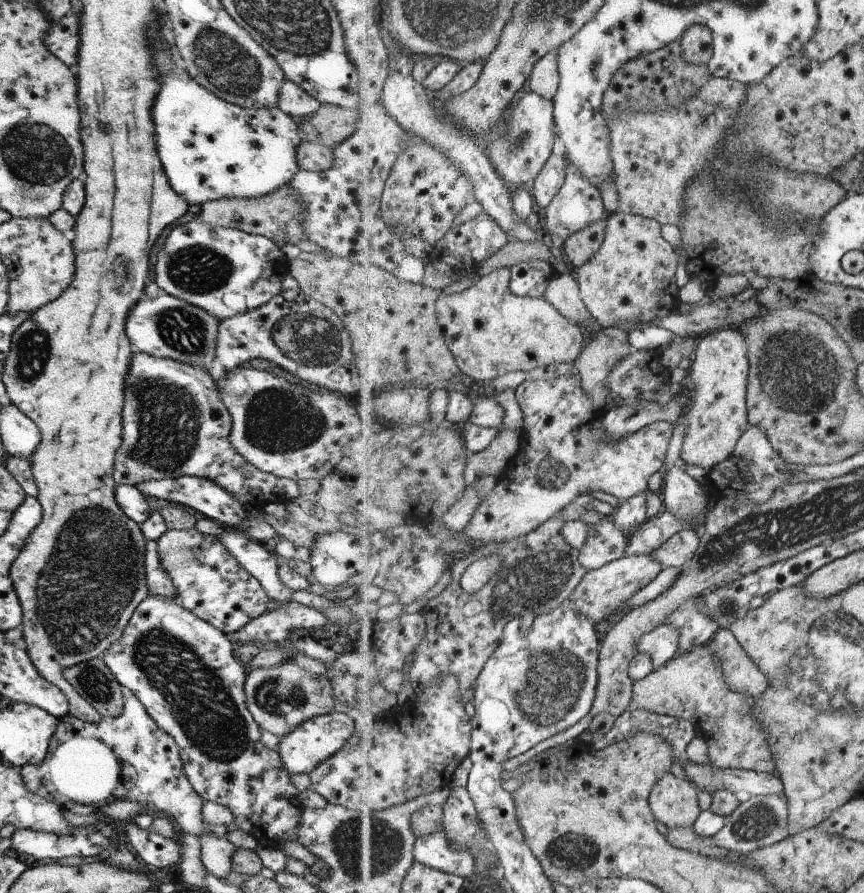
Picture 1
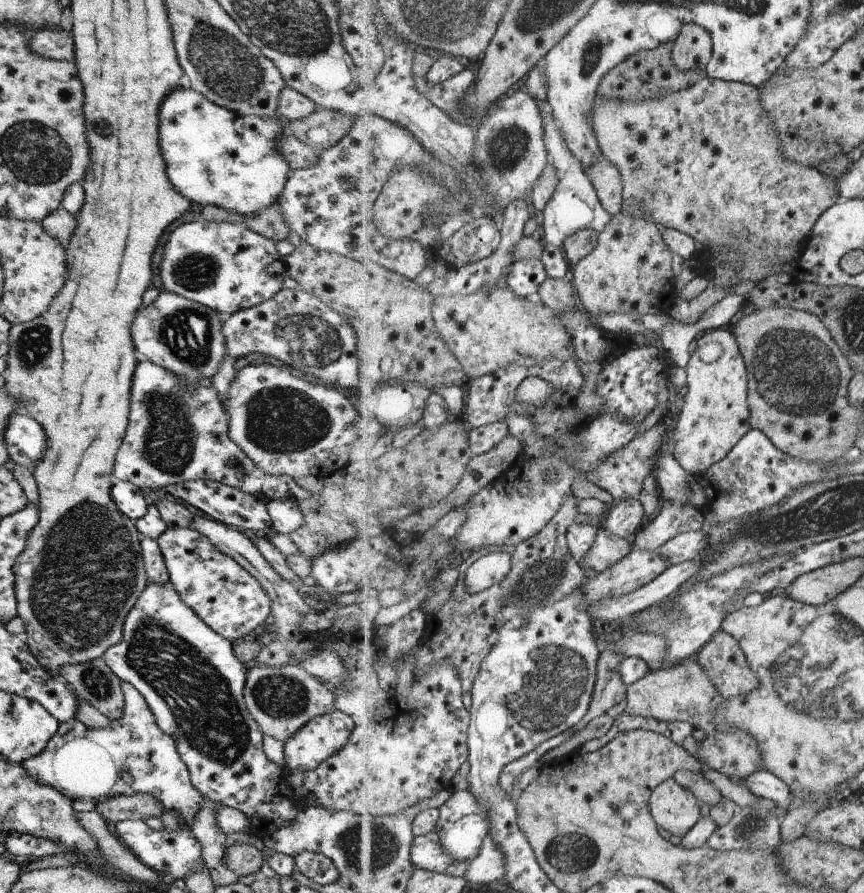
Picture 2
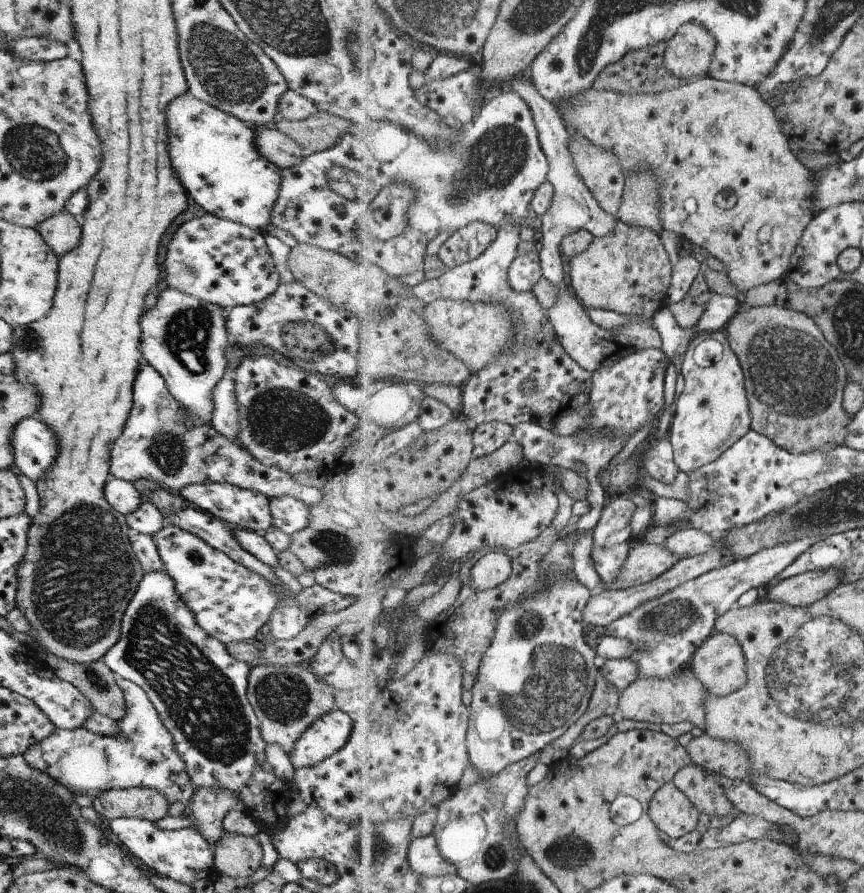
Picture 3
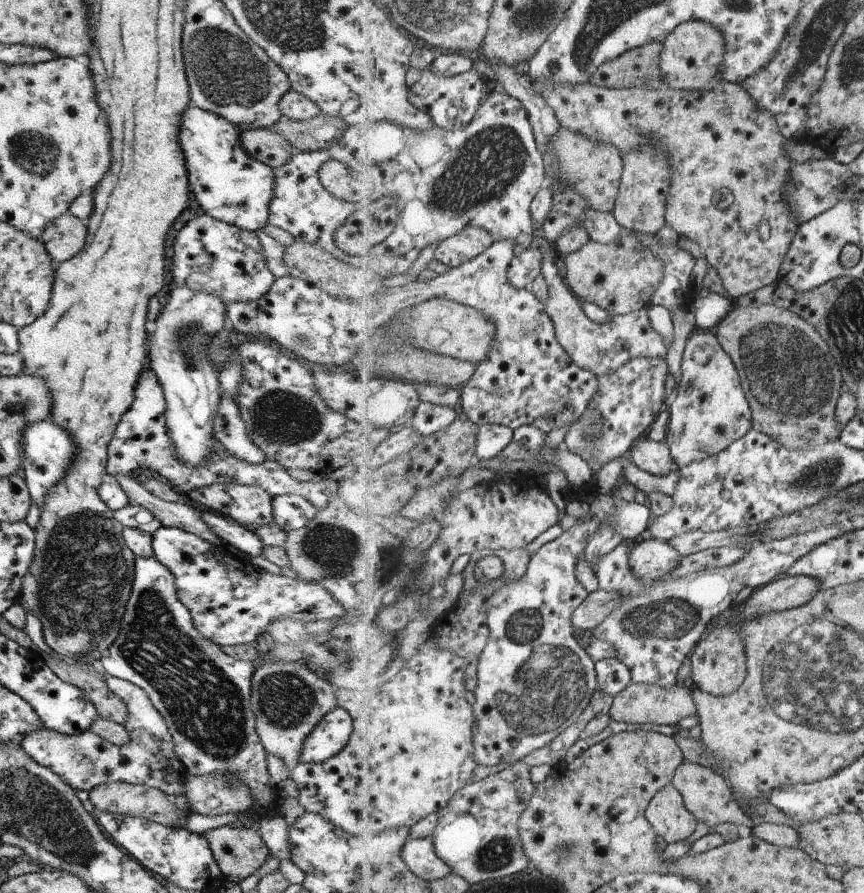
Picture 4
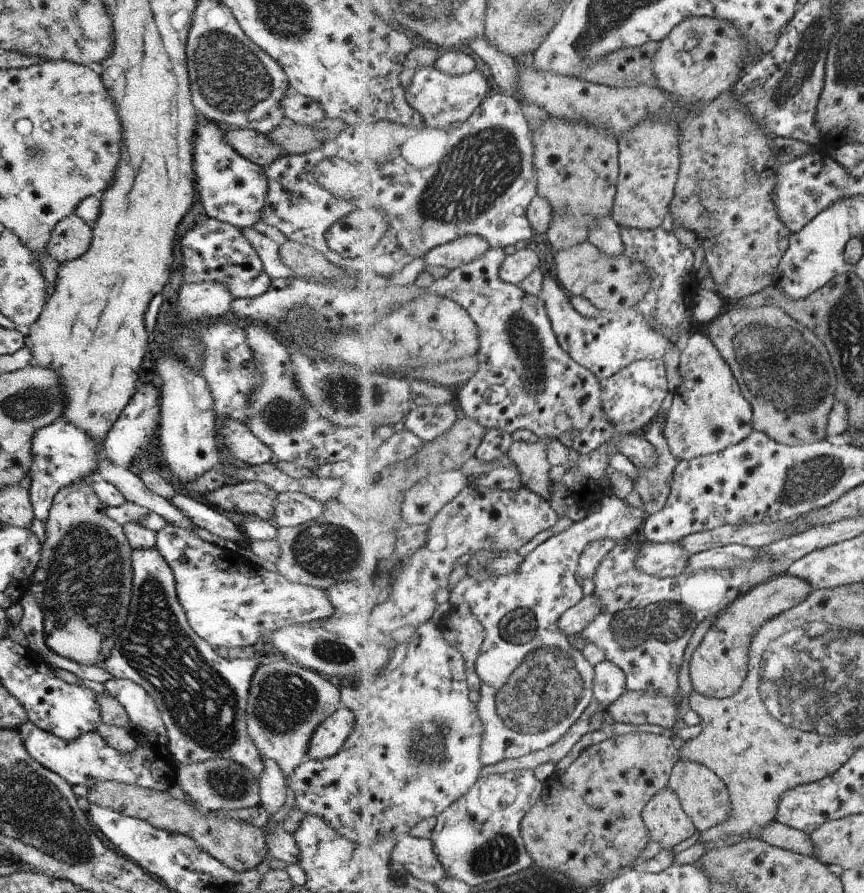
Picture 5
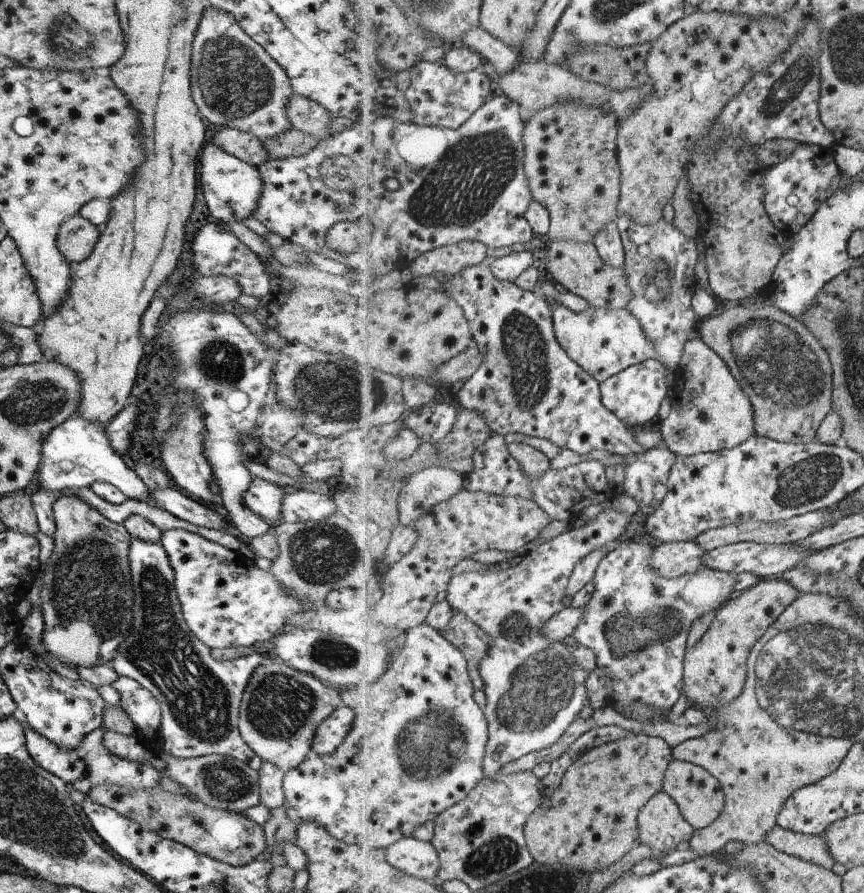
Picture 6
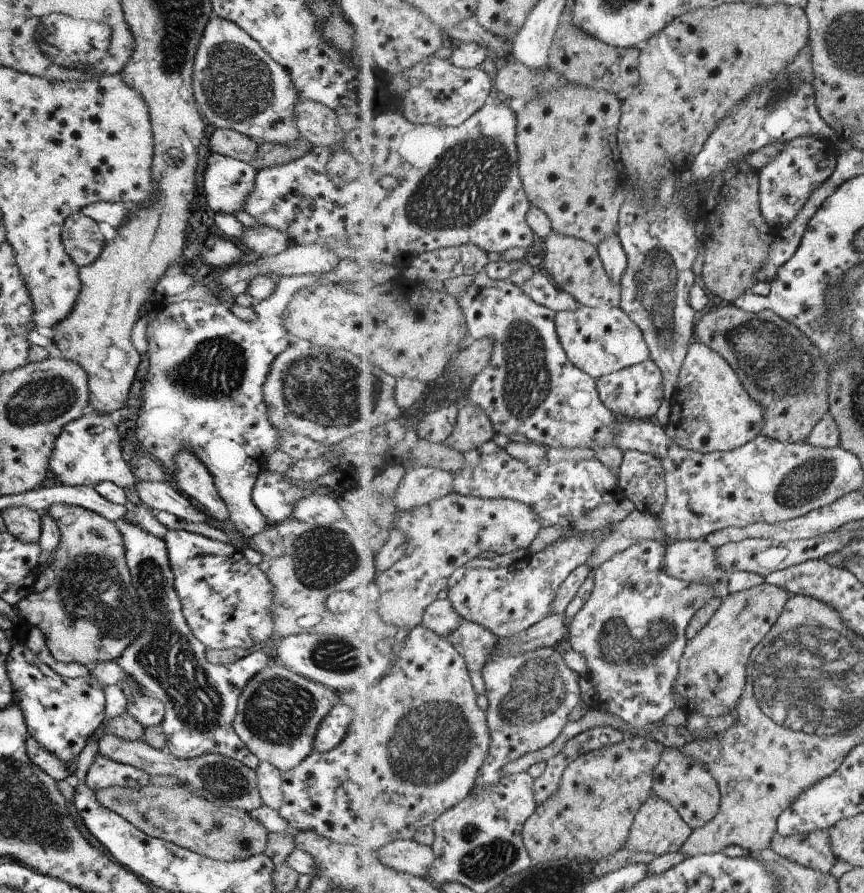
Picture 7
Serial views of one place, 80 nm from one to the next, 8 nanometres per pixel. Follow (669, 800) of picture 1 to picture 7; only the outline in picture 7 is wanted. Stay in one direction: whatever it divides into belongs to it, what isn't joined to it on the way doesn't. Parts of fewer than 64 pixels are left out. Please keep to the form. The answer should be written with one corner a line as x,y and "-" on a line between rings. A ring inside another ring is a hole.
653,796
645,802
644,807
637,814
636,823
632,832
629,832
629,839
625,844
626,850
635,852
651,853
657,857
678,852
685,842
692,836
693,829
681,814
667,800
661,800
659,796

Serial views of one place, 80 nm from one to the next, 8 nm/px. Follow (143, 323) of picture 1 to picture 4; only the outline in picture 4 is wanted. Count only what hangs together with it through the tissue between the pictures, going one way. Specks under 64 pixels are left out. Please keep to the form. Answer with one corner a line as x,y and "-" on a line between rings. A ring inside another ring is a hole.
173,286
172,289
167,291
165,307
151,323
151,334
147,334
147,356
149,368
163,392
165,428
173,452
187,468
197,468
217,454
213,450
216,441
213,418
219,404
217,368
209,362
205,348
211,342
211,336
221,332
227,305
213,294
193,293
187,286

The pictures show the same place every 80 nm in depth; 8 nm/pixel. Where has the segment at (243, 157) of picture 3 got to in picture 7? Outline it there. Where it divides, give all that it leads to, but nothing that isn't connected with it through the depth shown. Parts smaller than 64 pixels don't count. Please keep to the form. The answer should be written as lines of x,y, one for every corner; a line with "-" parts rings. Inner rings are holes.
210,153
201,180
207,206
213,213
223,214
233,214
241,209
253,190
254,176
250,164

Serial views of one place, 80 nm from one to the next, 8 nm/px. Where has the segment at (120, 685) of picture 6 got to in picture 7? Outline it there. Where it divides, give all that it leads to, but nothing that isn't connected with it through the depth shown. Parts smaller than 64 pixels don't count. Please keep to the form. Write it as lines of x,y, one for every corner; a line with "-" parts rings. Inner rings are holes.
121,684
120,689
128,702
127,713
133,720
137,720
137,724
143,725
144,728
160,725
164,709
159,700
148,695
145,691
143,694
139,694
129,684

